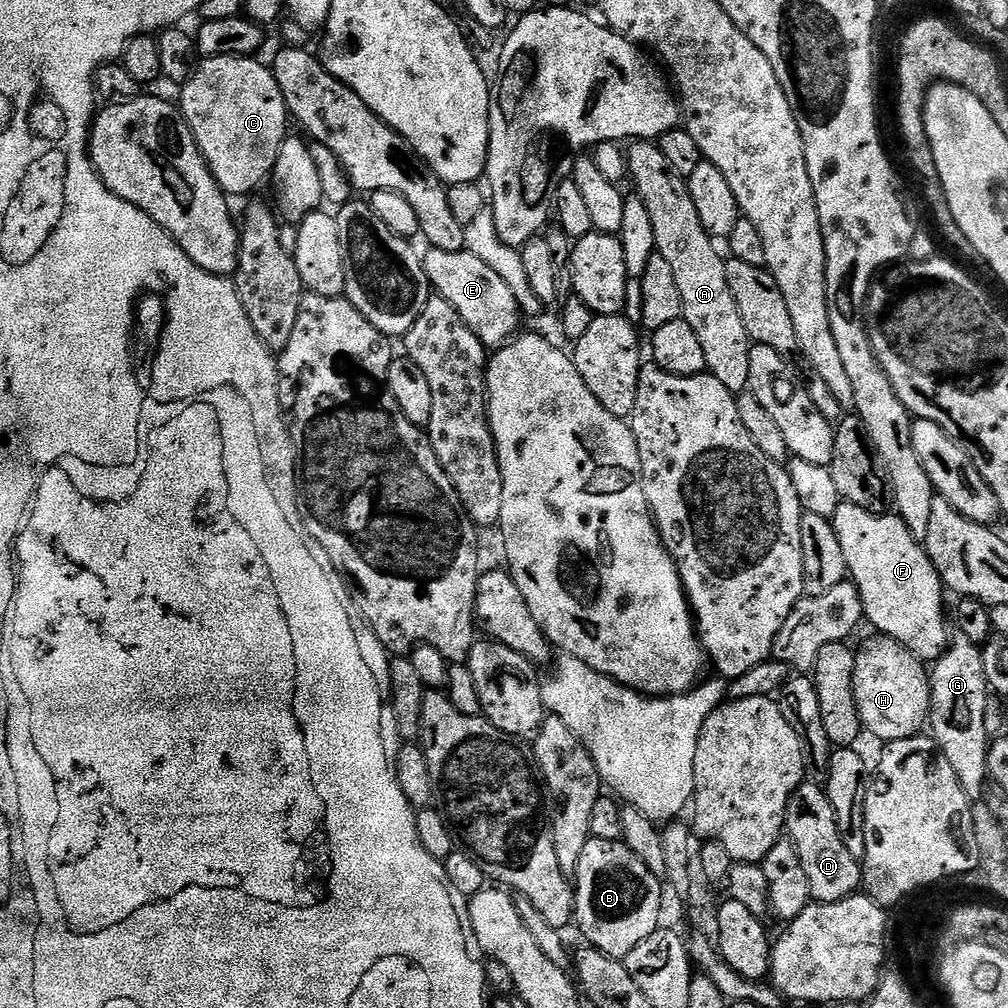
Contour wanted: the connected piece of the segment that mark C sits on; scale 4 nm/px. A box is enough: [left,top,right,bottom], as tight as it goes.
[178,56,290,198]

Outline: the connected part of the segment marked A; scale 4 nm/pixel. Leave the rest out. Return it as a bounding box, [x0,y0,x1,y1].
[627,142,754,394]

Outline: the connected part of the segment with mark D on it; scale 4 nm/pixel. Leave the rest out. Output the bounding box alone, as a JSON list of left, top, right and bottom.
[784,782,864,903]

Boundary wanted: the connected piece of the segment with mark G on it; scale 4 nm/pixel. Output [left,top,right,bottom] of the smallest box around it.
[930,634,990,802]

